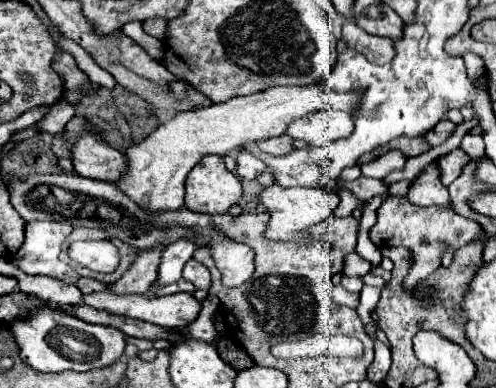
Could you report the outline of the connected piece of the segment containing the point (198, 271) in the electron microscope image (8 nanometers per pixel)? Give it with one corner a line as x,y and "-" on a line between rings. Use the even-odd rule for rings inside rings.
188,260
188,264
184,266
182,276
184,276
188,282
192,282
198,290
208,290
208,288
210,288
210,282
212,282
208,268
206,268
204,264
198,264
196,260

